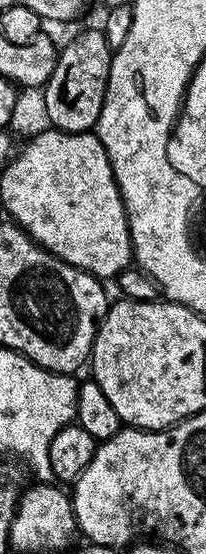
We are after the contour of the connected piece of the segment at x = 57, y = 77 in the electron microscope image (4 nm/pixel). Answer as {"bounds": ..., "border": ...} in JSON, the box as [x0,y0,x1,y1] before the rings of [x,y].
{"bounds":[43,27,114,132],"border":[[[100,27],[81,32],[57,53],[57,65],[43,89],[50,125],[60,132],[87,132],[96,129],[103,110],[114,49],[109,47]]]}

